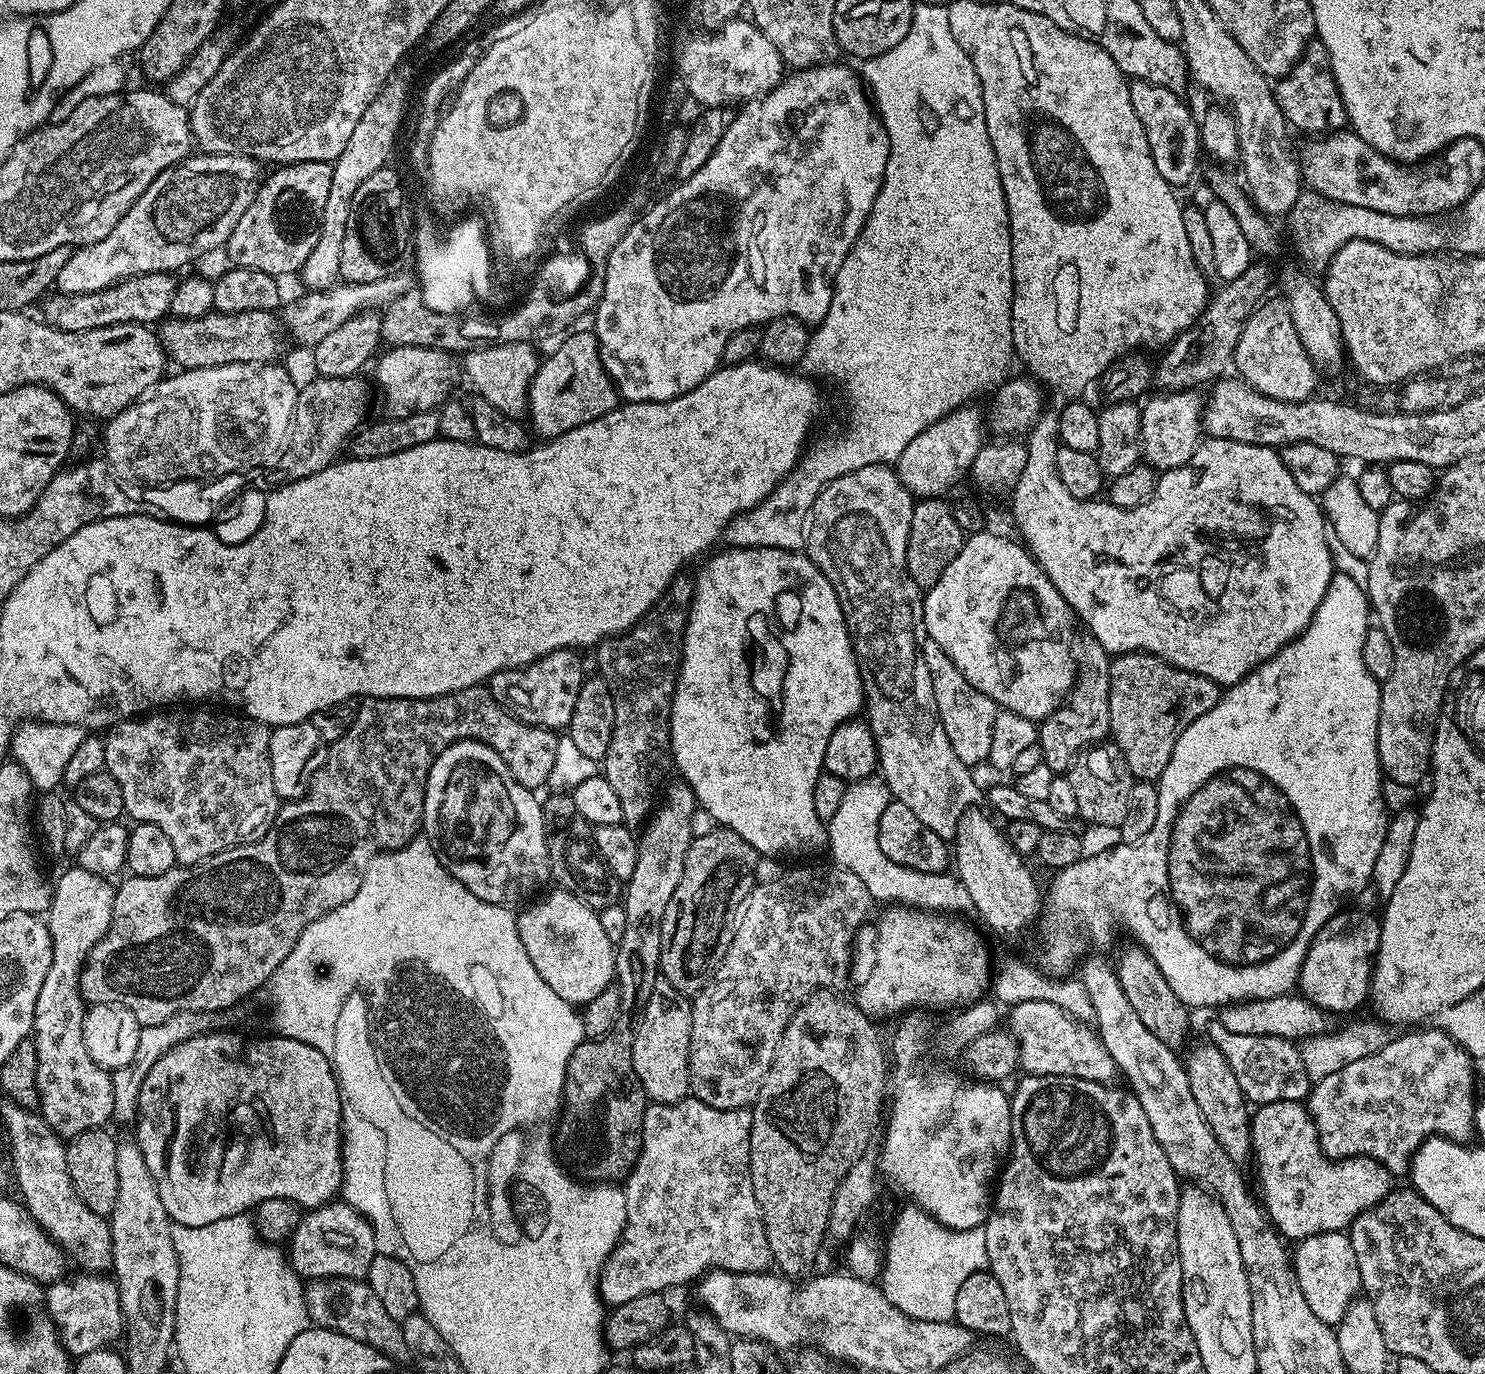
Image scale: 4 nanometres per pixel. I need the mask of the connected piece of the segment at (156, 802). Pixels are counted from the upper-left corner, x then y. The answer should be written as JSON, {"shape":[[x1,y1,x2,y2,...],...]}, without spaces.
{"shape":[[180,706,175,710,156,710,151,714,141,715,139,718,122,718,117,724,113,724,111,728,107,729,106,735,103,737,104,768,122,789,125,813,129,817,132,815,131,819,133,821,159,826,170,837,170,842,174,846,174,854,181,865,199,864,201,860,216,856,220,852,225,852,228,848,237,848,239,844,256,843,268,833,268,828,272,825,272,819,279,812,282,803,280,796,274,790,274,778,270,766,272,728,267,724,252,720,248,716,237,714,235,711,232,711,234,713,211,712,210,709,204,707,208,706]]}

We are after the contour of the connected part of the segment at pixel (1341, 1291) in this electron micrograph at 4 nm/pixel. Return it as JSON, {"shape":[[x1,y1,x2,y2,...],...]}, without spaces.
{"shape":[[1347,1231,1323,1232,1299,1241,1295,1248,1295,1272,1307,1305,1322,1322,1331,1326,1339,1324,1362,1288,1351,1235]]}

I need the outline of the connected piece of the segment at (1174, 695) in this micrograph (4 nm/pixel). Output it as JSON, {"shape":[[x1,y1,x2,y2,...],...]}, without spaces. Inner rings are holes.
{"shape":[[1126,652,1117,655,1108,665,1108,730,1111,743,1118,746,1126,766,1136,780,1159,781,1170,762,1170,754,1178,738,1202,714,1206,714,1220,701,1221,685,1202,674,1194,674,1152,652]]}

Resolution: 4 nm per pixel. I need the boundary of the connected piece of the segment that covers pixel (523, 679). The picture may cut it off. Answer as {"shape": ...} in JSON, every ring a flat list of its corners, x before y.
{"shape":[[567,648,551,652,523,668,507,668,494,674,486,681,486,687,492,693,492,699,522,723,549,730,567,729,582,683,580,660,576,656,579,655]]}

